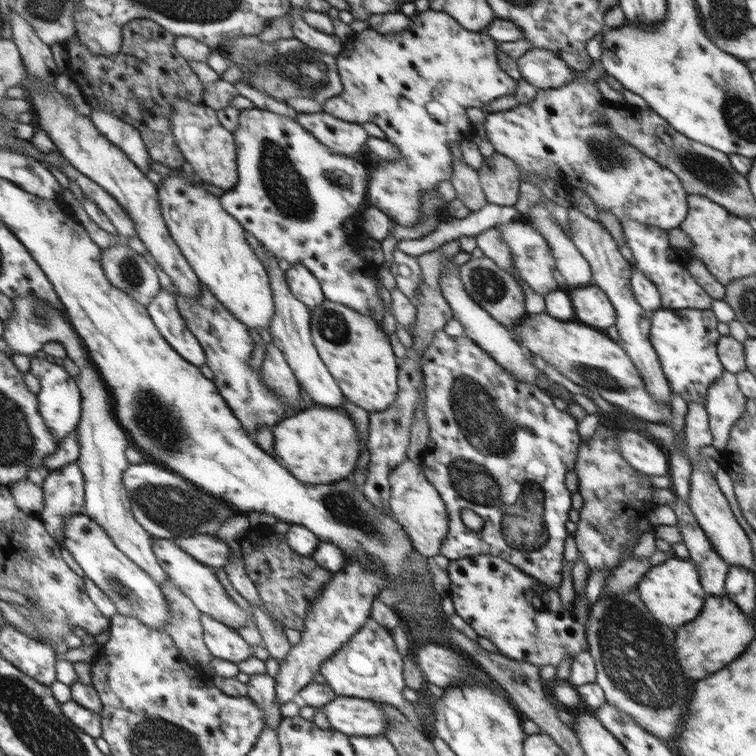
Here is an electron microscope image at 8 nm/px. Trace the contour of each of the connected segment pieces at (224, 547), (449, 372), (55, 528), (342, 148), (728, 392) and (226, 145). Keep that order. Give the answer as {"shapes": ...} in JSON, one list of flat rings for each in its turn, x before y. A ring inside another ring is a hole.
{"shapes":[[[197,534,184,537,180,547,198,559,198,562,214,566,214,568,226,565,231,556,231,548,217,535]],[[439,330,434,339,430,340,428,349,421,357,422,372,425,376,425,402,424,414,430,427,429,441,424,450,424,470,425,477,430,483,437,488,442,494,447,511,450,514,450,533,443,541,441,549,442,556,446,556,450,561,458,560,466,556,479,556,480,554,492,554,492,556,500,556,506,558,508,562,518,567,518,570,525,571,532,578,536,578,541,582,551,586,558,591,563,581,563,552,565,551,565,542,567,541,568,532,566,532,566,522,568,522,568,512,572,510,570,506,570,491,564,486,564,478,566,474,574,470,574,462,576,462,578,446,580,446,580,436,576,434,578,422,570,416,569,412,560,412,554,402,550,400,550,396,546,391,541,390,539,386,522,383,518,379,514,379,514,375,506,371,493,356,488,355,486,351,478,347,473,339,466,336,459,338,450,338,443,330],[466,510,473,510,478,516,484,519,483,528,479,531,473,531,470,526,466,526]],[[79,461,48,474,44,481,45,509,40,515,50,534,64,544,68,517,86,513,86,476]],[[323,110,316,113,299,112,296,120,326,146,338,150,338,154,352,156,369,140,361,123,350,124]],[[724,370,724,375,708,387,704,408,708,414,709,427,713,436,711,443,725,455,731,428,746,413,747,397,738,387,736,376]],[[179,98,175,102,177,112,173,117,174,138,186,155,189,168,207,184,213,184,222,190,232,190,239,181,237,170,237,144,233,134,218,120,216,110,203,103,192,103]]]}

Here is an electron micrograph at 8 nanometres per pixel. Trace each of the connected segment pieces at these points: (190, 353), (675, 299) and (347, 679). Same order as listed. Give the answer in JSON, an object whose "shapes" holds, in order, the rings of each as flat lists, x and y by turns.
{"shapes":[[[162,289,162,292,149,306,149,311,162,334,170,342,170,347,182,355,186,362,190,362,198,368,206,363,202,346,186,326,184,317,178,310,174,294]],[[620,220,620,222,622,222,627,246,634,256,632,266,641,270,656,285,661,296,662,308,672,310,708,310,712,308,714,298,704,288,700,288,700,284,693,275,688,274,688,270,682,268,680,264,676,264,676,261,670,262,668,260,666,252,668,252,668,248,671,248,670,244,668,244,668,230,641,224,635,220]],[[370,618,356,636,322,662,319,673,326,678,326,682,337,695,391,704,415,725,419,716,416,716,416,708,412,708,412,704,408,704,406,698,402,696,404,690,402,658,390,633,388,629]]]}

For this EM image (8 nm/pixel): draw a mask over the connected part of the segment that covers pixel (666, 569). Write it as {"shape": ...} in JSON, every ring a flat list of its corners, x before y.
{"shape":[[676,556,665,560,660,565,652,566,640,582,637,582,635,588,654,619,672,629,690,623,694,621,694,618,699,617,707,597,701,585,700,570,697,566,694,566,691,561]]}

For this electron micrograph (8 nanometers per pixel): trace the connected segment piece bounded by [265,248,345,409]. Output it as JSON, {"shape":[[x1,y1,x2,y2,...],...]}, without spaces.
{"shape":[[267,248,269,256,269,279,274,290,275,316,269,326,273,344,282,352,288,362,297,383,302,389,310,394,314,405,321,405,330,409,342,409,344,405,344,394,332,376,332,372,324,364,324,360,317,351,316,344,312,338,312,314,305,303,300,302,289,289,285,272,280,269,279,260]]}

